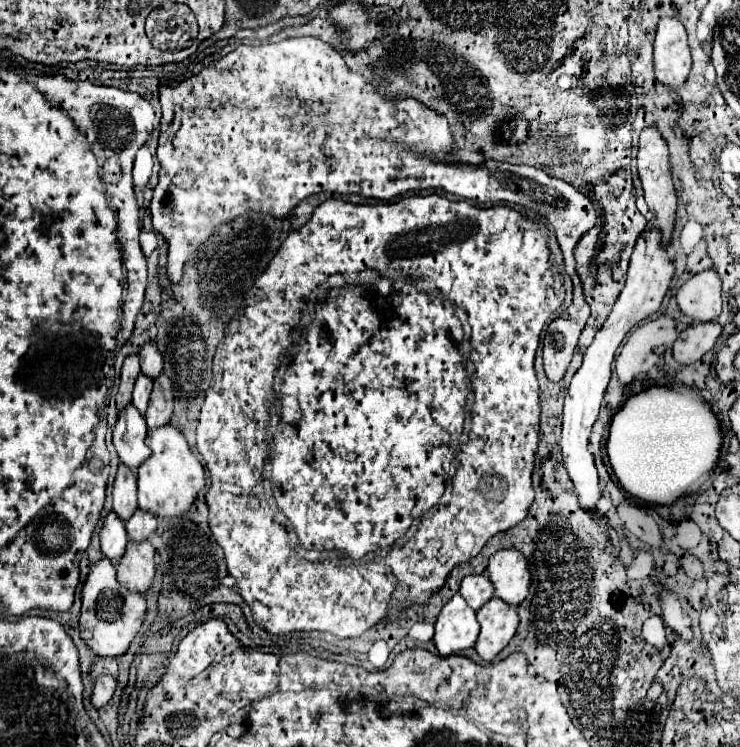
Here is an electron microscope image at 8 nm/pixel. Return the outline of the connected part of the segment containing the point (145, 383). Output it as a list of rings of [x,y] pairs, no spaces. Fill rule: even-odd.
[[[141,373],[141,375],[137,377],[135,389],[133,389],[133,405],[135,405],[135,409],[139,409],[139,413],[145,413],[145,411],[147,411],[151,387],[153,387],[153,381]]]

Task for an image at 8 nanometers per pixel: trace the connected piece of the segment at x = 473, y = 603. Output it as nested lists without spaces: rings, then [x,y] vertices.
[[[467,575],[461,581],[459,595],[471,609],[481,609],[493,597],[493,585],[485,575]]]

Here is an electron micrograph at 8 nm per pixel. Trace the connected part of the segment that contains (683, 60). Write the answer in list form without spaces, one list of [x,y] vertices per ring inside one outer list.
[[[663,17],[657,25],[653,43],[655,75],[661,83],[679,87],[685,83],[691,69],[691,53],[687,47],[687,33],[679,19]]]

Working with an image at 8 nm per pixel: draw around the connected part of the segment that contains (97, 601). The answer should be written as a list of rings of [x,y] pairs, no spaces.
[[[101,559],[89,573],[83,593],[83,607],[81,607],[81,619],[79,619],[79,633],[85,645],[99,657],[103,659],[119,659],[127,653],[131,641],[139,633],[145,613],[147,613],[147,603],[141,593],[133,593],[129,589],[123,589],[115,577],[115,567],[109,559]]]

